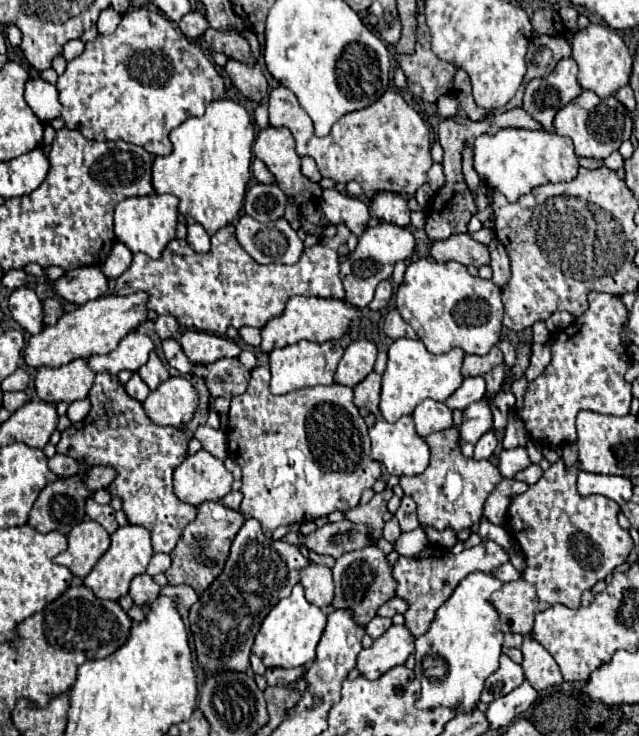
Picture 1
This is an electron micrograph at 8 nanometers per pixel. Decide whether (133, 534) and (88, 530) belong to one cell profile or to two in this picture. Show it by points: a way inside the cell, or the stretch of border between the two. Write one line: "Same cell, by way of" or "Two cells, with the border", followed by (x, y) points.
Two cells, with the border (80, 581), (93, 570), (97, 561), (111, 546), (110, 535)

